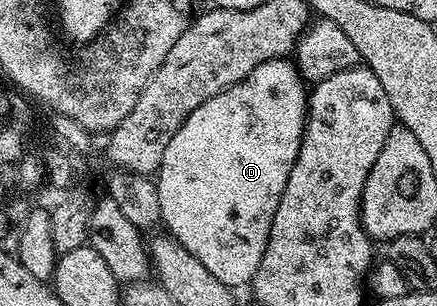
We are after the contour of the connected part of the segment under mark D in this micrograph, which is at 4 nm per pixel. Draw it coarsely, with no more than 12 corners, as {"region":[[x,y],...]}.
{"region":[[285,57],[168,140],[161,225],[253,283],[306,127]]}

